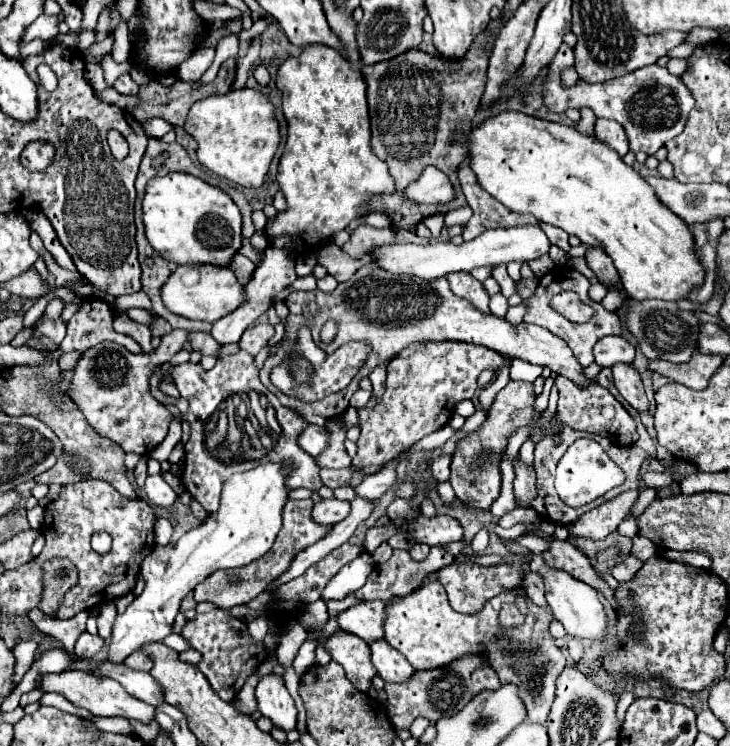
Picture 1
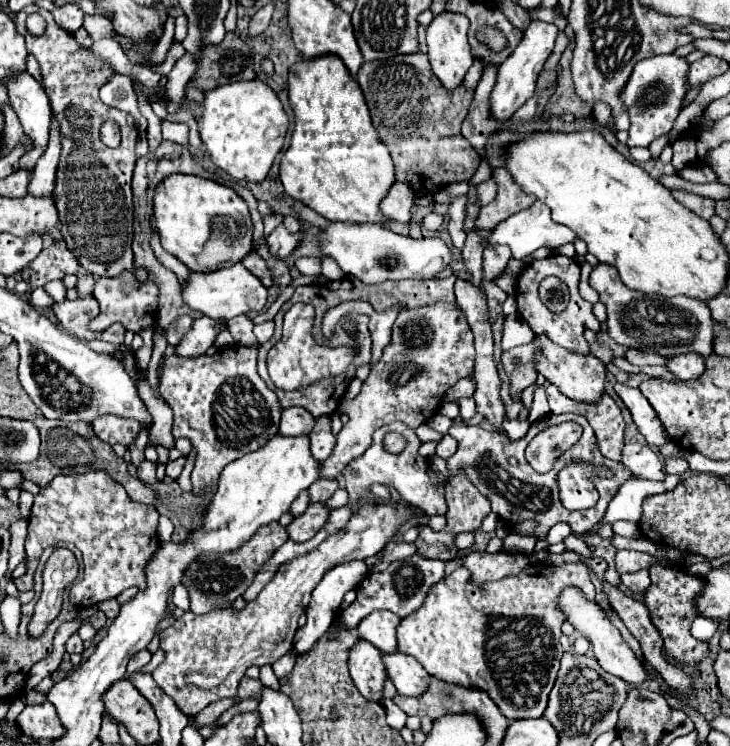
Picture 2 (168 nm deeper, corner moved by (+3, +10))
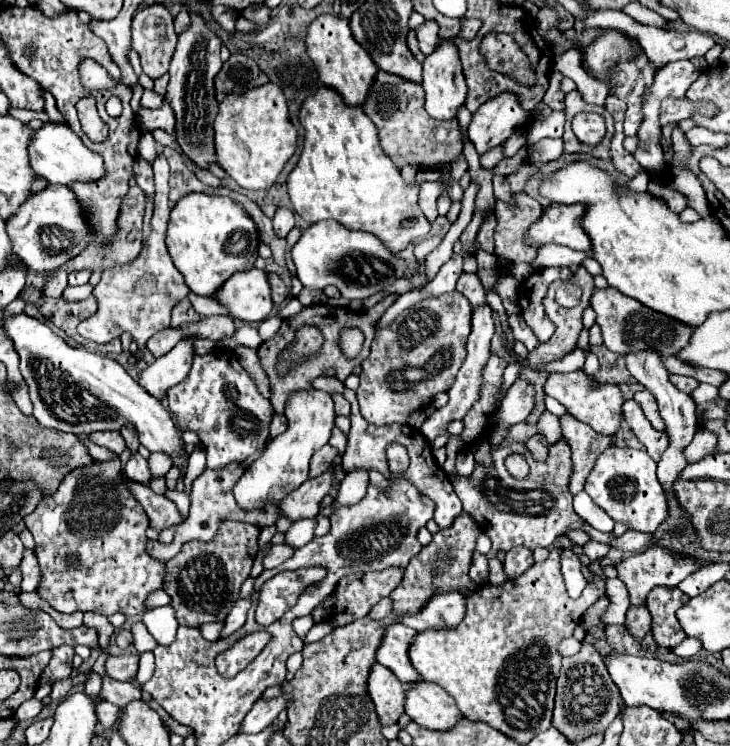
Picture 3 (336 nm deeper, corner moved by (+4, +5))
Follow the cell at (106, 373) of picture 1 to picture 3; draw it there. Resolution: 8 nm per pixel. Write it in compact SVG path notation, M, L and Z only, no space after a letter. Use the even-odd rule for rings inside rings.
M94 432L90 434L90 440L102 448L108 448L114 454L122 454L126 450L126 442L120 436L120 432Z

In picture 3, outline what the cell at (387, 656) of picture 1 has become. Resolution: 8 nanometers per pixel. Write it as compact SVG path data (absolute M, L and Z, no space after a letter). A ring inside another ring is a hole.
M426 680L408 686L406 714L426 730L450 730L462 718L454 698Z

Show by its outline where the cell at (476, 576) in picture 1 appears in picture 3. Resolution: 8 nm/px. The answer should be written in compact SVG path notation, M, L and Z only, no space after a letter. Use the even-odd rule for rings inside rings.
M514 548L510 552L506 552L506 560L504 560L504 572L508 578L518 578L520 574L524 574L530 566L534 564L532 558L532 550L530 548Z

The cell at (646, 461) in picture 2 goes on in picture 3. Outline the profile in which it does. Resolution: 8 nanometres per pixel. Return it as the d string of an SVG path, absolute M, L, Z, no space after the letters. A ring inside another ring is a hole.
M618 446L606 448L588 474L584 490L614 522L626 524L628 530L654 534L656 528L668 518L668 502L656 478L656 462L644 450Z

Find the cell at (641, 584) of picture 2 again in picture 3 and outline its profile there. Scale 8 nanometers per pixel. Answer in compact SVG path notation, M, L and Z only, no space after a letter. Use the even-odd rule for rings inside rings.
M640 606L640 608L630 608L628 614L626 614L626 628L628 632L632 634L632 638L636 642L642 642L644 636L648 634L650 630L650 624L652 624L652 618L650 618L650 612L646 606Z

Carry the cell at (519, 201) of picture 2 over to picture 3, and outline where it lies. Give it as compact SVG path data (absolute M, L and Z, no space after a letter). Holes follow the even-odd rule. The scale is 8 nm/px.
M516 194L516 200L518 208L500 200L496 202L498 228L494 234L494 254L512 262L530 264L538 254L538 246L526 244L526 232L542 216L542 206L528 194Z

